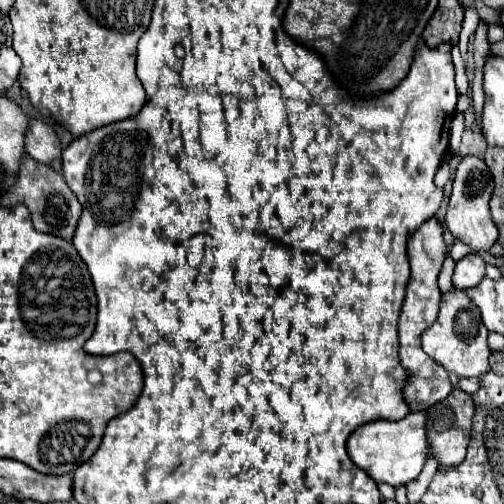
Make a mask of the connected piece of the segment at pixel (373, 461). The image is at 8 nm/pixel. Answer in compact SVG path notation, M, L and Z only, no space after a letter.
M411 412L403 420L375 420L359 426L347 440L347 452L351 460L367 472L375 482L385 482L391 486L401 486L411 482L423 470L429 456L427 442L427 412Z

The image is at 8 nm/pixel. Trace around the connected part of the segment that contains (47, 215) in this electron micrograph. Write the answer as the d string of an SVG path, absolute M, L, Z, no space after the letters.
M23 156L15 184L1 196L1 206L15 206L15 204L25 204L29 208L35 230L43 234L59 236L63 240L71 240L71 234L75 232L79 214L81 214L79 200L67 186L65 178L57 174L49 164L35 162L29 156Z

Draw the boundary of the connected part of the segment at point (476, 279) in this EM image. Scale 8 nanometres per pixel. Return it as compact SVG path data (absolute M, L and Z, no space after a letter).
M469 254L455 264L453 286L459 290L467 290L477 286L485 276L485 260L479 254Z

